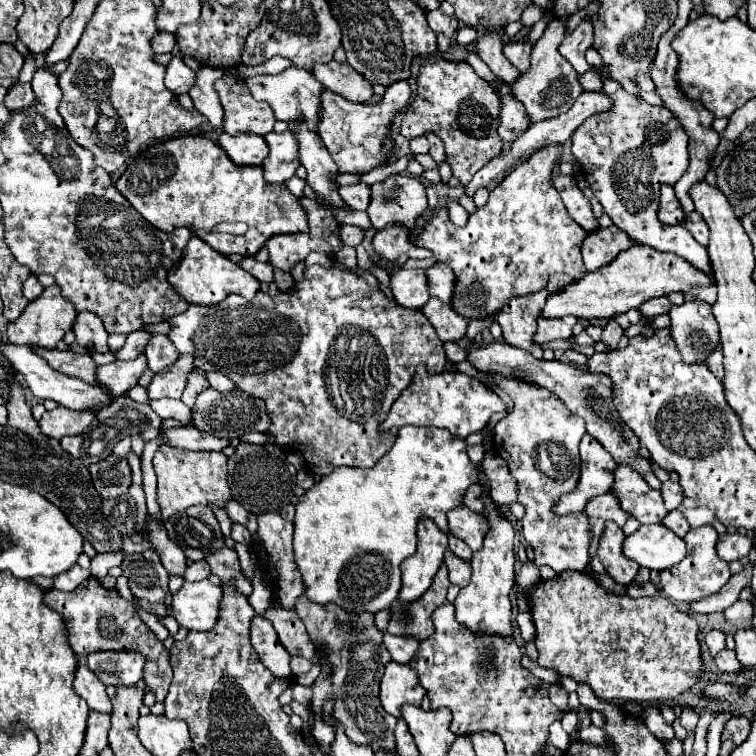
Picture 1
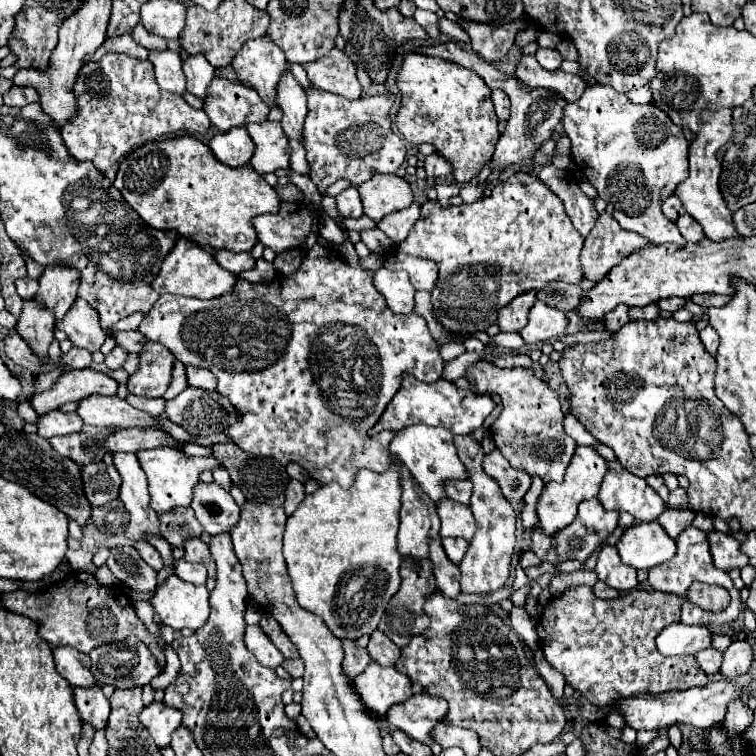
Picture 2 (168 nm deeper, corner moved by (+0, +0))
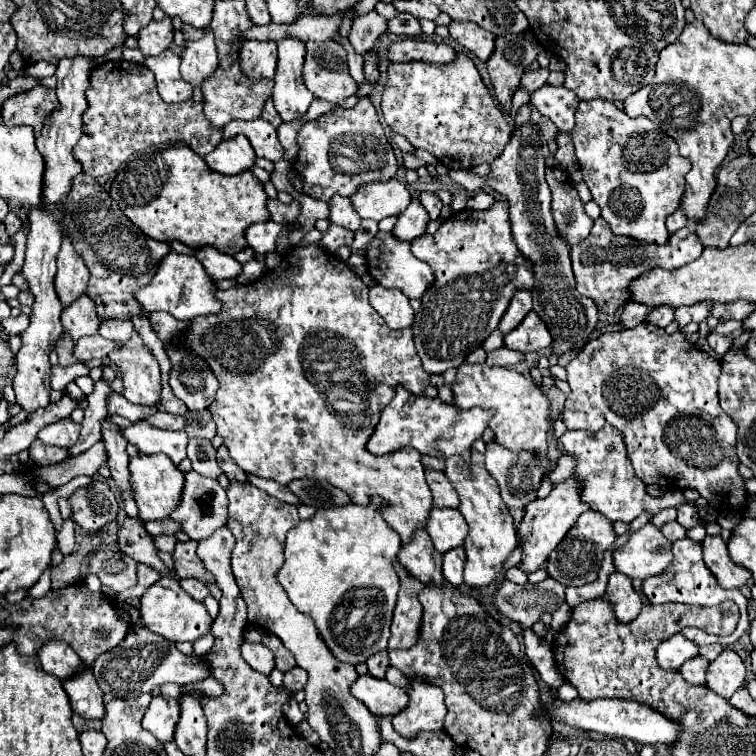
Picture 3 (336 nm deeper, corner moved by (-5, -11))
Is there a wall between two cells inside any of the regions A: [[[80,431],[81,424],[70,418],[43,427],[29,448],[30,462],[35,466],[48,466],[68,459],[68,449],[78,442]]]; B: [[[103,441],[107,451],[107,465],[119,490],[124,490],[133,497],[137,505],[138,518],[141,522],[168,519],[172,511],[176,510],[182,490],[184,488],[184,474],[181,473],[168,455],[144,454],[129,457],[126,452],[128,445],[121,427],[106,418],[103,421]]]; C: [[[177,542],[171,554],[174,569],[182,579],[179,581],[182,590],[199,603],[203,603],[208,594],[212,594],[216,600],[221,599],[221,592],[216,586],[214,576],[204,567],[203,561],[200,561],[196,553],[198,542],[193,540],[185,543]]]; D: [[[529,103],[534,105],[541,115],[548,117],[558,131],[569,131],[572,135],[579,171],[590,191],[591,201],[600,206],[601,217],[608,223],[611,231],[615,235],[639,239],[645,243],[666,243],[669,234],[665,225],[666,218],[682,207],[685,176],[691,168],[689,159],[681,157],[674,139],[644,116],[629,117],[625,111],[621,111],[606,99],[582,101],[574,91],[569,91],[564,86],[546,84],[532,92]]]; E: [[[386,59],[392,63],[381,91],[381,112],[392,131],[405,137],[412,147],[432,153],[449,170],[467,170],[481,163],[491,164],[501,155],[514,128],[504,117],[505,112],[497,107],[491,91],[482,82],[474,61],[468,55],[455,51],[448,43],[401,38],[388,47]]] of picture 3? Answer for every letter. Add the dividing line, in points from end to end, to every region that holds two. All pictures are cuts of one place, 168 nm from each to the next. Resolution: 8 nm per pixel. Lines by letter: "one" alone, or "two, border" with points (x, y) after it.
A: two, border (37, 437), (45, 444), (67, 449)
B: two, border (129, 457), (127, 467), (129, 470), (131, 496)
C: two, border (182, 579), (193, 577), (201, 580), (208, 588), (209, 593)
D: two, border (580, 99), (576, 107), (574, 126), (571, 132)
E: two, border (457, 52), (454, 59), (450, 62), (428, 62), (423, 60), (392, 62)

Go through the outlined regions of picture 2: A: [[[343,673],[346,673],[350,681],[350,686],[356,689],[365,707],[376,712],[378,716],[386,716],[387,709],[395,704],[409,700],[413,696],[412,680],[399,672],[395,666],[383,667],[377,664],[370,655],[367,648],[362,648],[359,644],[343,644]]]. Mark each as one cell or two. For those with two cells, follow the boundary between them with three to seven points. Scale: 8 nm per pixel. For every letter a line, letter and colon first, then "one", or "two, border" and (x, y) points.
A: two, border (374, 661), (354, 678), (355, 688)

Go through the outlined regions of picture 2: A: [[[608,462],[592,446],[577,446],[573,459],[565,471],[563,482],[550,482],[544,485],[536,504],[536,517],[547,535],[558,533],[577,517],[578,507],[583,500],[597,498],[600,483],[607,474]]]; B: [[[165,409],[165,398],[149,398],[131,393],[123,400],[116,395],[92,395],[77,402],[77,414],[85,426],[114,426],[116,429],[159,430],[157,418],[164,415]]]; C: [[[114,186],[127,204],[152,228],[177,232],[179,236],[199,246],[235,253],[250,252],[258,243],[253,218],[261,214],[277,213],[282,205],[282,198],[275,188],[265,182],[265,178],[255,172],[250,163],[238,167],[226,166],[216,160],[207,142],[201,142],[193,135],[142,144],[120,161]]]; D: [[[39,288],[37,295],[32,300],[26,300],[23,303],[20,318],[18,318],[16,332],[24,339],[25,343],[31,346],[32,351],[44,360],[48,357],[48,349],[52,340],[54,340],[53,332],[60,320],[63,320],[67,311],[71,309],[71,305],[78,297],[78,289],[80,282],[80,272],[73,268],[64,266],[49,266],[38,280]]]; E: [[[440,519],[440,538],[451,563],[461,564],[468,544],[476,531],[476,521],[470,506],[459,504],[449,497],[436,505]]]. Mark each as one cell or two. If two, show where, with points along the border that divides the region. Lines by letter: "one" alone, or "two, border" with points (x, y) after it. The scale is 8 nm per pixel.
A: one
B: two, border (126, 399), (134, 407), (147, 411), (157, 417)
C: one
D: two, border (32, 298), (52, 313), (56, 324)
E: two, border (442, 538), (446, 536), (463, 537), (468, 542)

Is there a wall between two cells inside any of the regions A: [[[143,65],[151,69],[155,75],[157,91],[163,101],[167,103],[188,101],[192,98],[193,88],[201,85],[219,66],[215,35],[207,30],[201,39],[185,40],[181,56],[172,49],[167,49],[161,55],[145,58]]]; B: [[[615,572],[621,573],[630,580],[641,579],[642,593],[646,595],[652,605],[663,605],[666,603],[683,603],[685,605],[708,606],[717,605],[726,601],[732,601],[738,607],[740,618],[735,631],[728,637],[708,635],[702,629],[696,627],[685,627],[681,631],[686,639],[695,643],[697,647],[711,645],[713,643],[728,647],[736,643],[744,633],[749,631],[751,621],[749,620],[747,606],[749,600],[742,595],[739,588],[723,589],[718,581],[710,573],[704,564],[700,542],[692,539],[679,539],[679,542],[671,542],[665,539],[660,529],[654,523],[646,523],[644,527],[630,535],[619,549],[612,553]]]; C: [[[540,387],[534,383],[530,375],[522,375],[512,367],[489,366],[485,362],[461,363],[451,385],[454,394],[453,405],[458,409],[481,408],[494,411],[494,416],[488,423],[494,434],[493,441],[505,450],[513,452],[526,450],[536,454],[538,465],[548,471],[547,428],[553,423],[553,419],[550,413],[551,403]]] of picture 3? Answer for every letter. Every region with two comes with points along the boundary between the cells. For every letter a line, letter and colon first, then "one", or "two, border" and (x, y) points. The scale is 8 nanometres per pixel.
A: two, border (181, 56), (178, 65), (179, 72), (192, 88)
B: two, border (672, 542), (671, 561), (661, 572), (648, 576), (644, 580)
C: one

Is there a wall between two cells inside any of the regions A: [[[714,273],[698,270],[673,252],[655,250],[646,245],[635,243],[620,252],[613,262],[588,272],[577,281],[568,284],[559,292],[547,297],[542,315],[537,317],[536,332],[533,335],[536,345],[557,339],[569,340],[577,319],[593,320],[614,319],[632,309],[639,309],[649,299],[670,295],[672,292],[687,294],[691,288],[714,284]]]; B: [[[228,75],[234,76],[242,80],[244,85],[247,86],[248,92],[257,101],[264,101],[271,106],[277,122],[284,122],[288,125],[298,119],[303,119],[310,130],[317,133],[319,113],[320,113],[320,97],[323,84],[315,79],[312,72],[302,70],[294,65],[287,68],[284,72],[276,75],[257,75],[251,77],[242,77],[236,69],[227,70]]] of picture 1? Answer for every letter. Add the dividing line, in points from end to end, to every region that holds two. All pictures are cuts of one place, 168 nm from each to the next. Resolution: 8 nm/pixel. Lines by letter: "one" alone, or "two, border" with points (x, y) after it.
A: two, border (541, 316), (562, 317), (574, 315), (577, 318)
B: one

